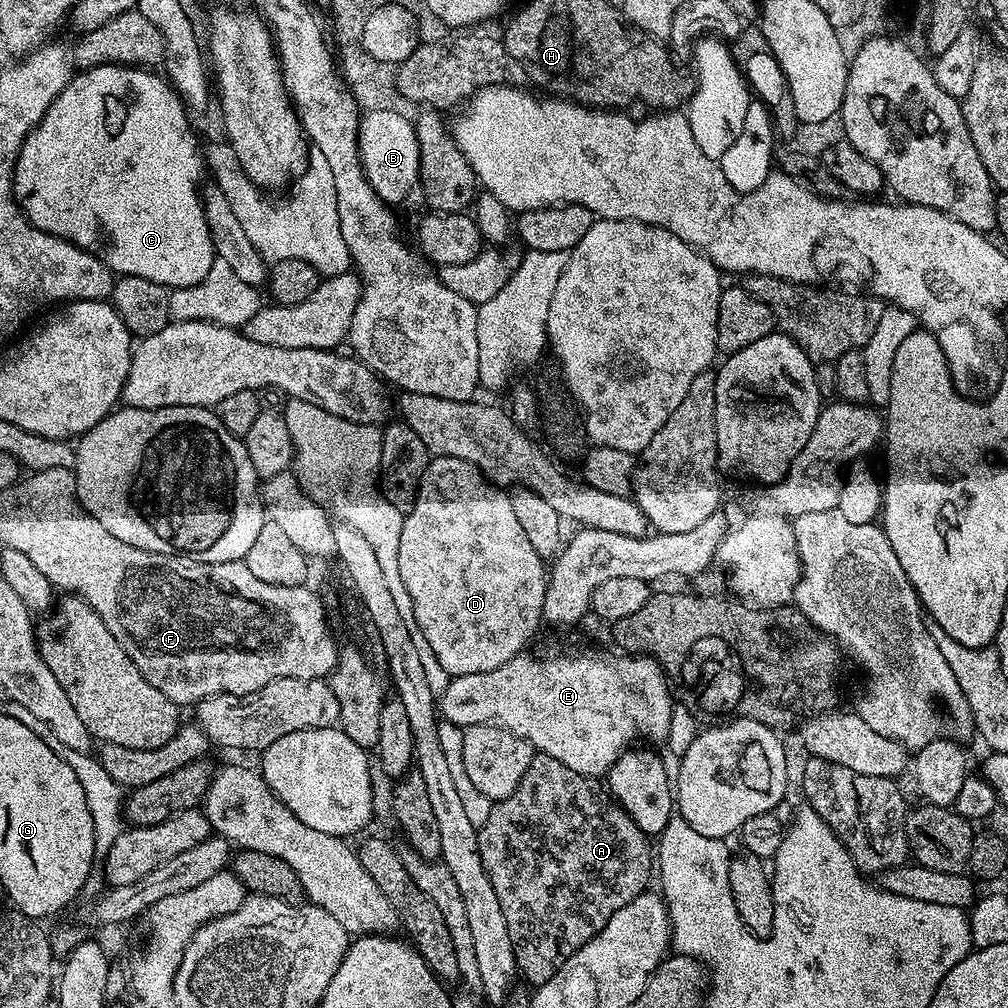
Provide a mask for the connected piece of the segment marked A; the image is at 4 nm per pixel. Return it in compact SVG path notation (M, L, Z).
M543 754L533 755L526 774L522 774L522 782L506 798L495 801L490 810L490 818L478 830L478 850L482 854L482 866L486 866L486 874L490 874L490 883L494 886L494 894L498 894L498 903L502 905L502 914L506 917L506 926L510 930L510 942L514 946L516 967L519 975L529 980L532 986L539 986L550 982L554 974L590 938L594 938L610 922L610 918L622 906L626 906L634 898L638 898L649 887L648 879L654 876L654 844L650 841L649 833L643 832L636 825L634 818L627 810L617 803L611 792L607 791L603 783L597 782L591 776L578 774L578 770L570 770L570 766L562 766L558 758L550 758Z

